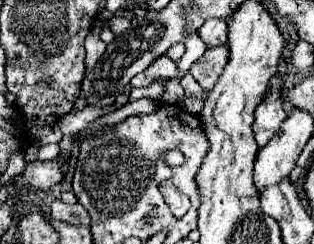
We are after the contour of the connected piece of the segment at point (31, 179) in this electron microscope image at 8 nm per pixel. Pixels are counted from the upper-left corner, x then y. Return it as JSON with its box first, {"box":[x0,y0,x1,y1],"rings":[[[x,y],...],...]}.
{"box":[17,160,63,190],"rings":[[[51,160],[51,162],[31,162],[25,166],[25,172],[17,178],[17,186],[31,186],[31,188],[41,188],[41,190],[49,190],[51,186],[59,184],[63,180],[63,172],[59,170],[59,162]]]}

